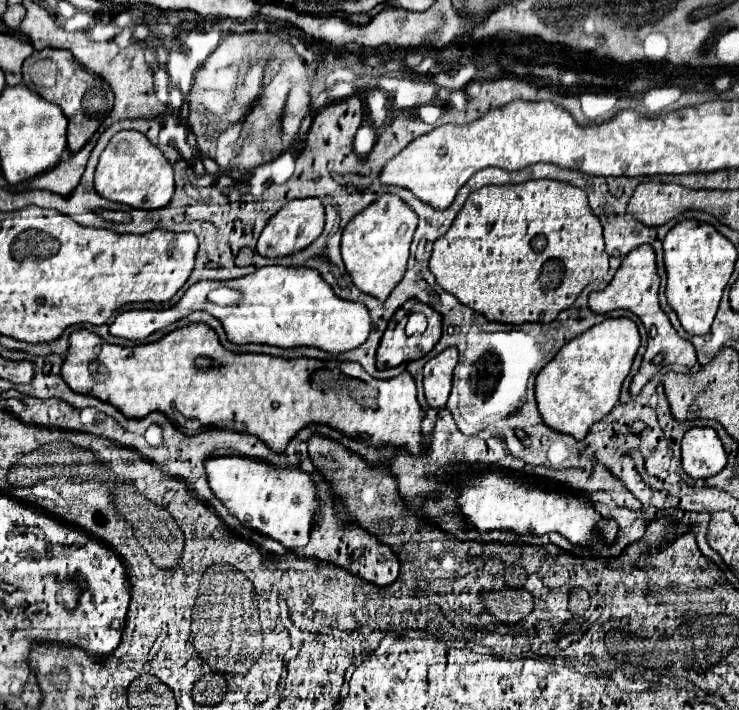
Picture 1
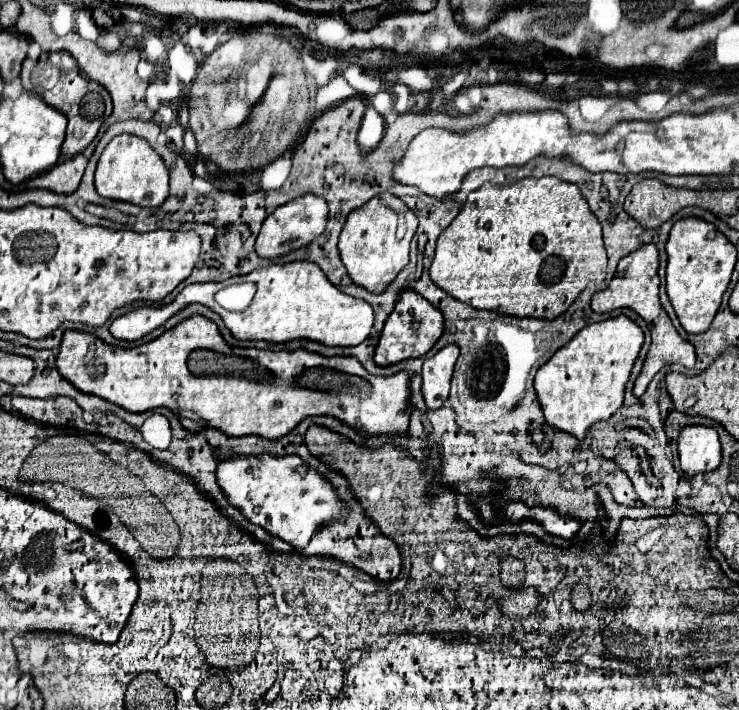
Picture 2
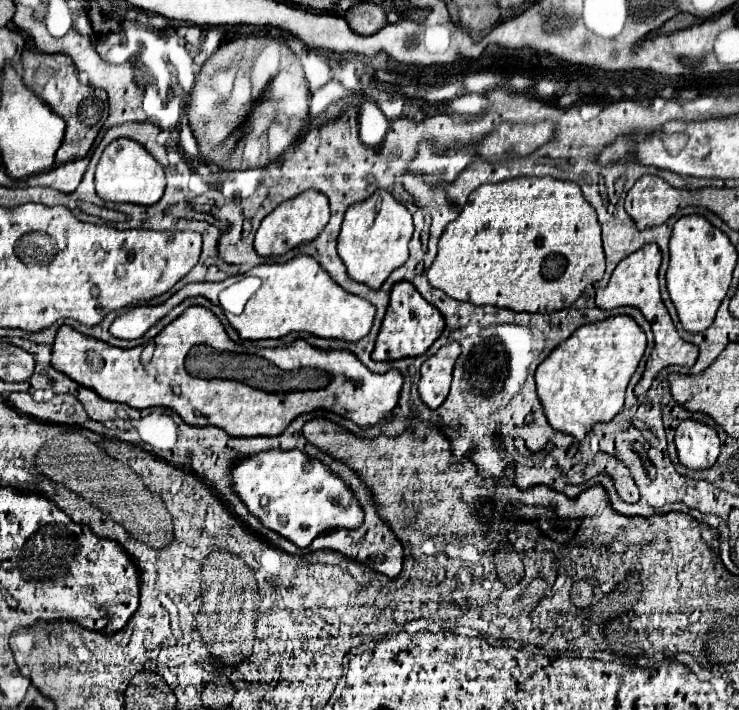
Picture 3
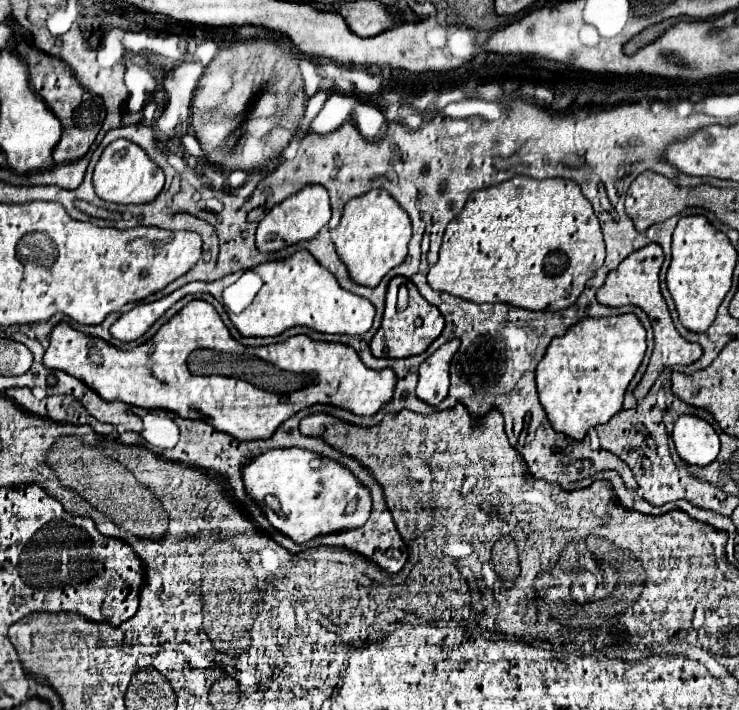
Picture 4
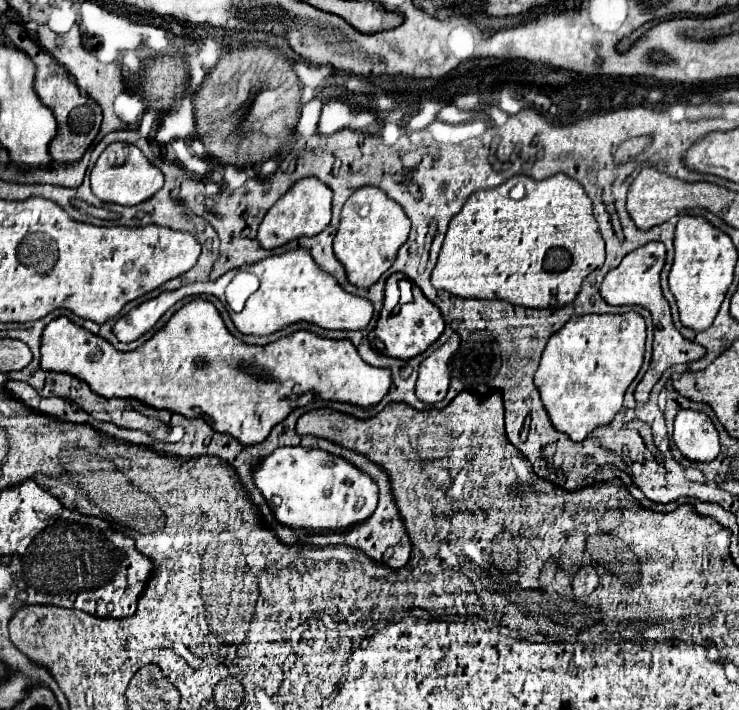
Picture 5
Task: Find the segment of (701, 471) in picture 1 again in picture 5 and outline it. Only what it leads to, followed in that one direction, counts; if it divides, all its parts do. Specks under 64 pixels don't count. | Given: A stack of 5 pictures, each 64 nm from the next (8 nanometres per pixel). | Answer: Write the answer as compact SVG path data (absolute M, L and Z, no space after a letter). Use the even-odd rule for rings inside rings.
M680 410L674 420L674 444L684 458L712 462L720 452L718 430L704 412Z

